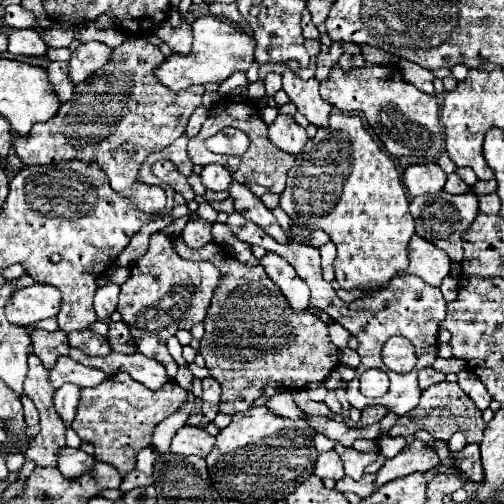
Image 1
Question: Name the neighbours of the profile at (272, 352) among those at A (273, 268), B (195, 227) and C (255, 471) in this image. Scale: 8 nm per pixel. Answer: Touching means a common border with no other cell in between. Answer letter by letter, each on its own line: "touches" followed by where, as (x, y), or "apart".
A: touches (279, 288)
B: touches (193, 248)
C: touches (242, 412)

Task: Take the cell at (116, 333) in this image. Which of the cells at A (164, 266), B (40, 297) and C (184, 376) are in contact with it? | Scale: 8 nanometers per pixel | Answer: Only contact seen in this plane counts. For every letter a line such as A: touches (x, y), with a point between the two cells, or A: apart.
A: touches (131, 334)
B: apart
C: apart

